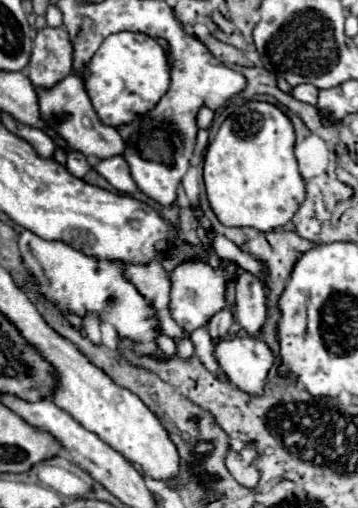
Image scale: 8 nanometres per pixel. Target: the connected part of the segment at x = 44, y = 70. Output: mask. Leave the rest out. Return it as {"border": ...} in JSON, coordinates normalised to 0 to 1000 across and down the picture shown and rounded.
{"border":[[[179,55],[106,59],[78,154],[106,173],[145,173],[201,142],[201,83]]]}

